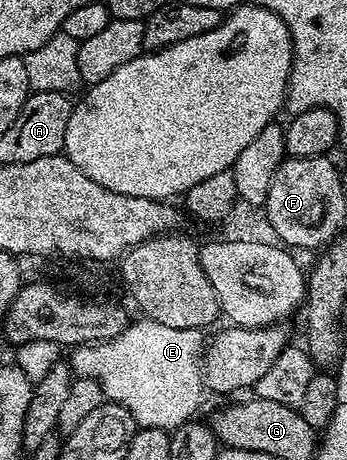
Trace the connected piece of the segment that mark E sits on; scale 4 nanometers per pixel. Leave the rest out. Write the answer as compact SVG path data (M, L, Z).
M139 318L113 339L74 347L69 365L76 377L97 380L106 399L123 405L138 427L171 432L192 419L191 413L205 395L200 363L202 336L200 329L178 330Z

